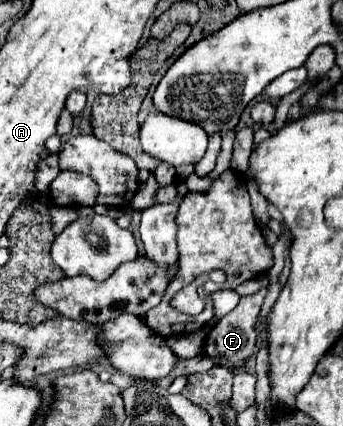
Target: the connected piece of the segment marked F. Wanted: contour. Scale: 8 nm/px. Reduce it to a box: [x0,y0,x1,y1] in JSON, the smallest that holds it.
[203,288,267,368]

